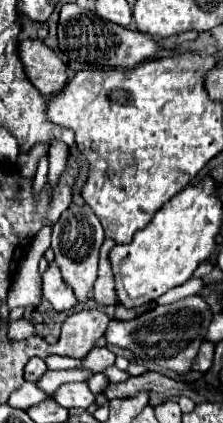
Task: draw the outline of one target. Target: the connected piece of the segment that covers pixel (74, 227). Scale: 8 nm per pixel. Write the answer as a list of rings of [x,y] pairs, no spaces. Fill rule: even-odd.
[[[87,205],[67,209],[65,213],[61,213],[57,225],[53,225],[51,247],[55,251],[55,263],[59,265],[65,283],[73,289],[77,301],[85,301],[93,289],[93,283],[97,279],[99,249],[101,249],[103,241],[105,241],[103,227],[101,227],[97,215]]]

